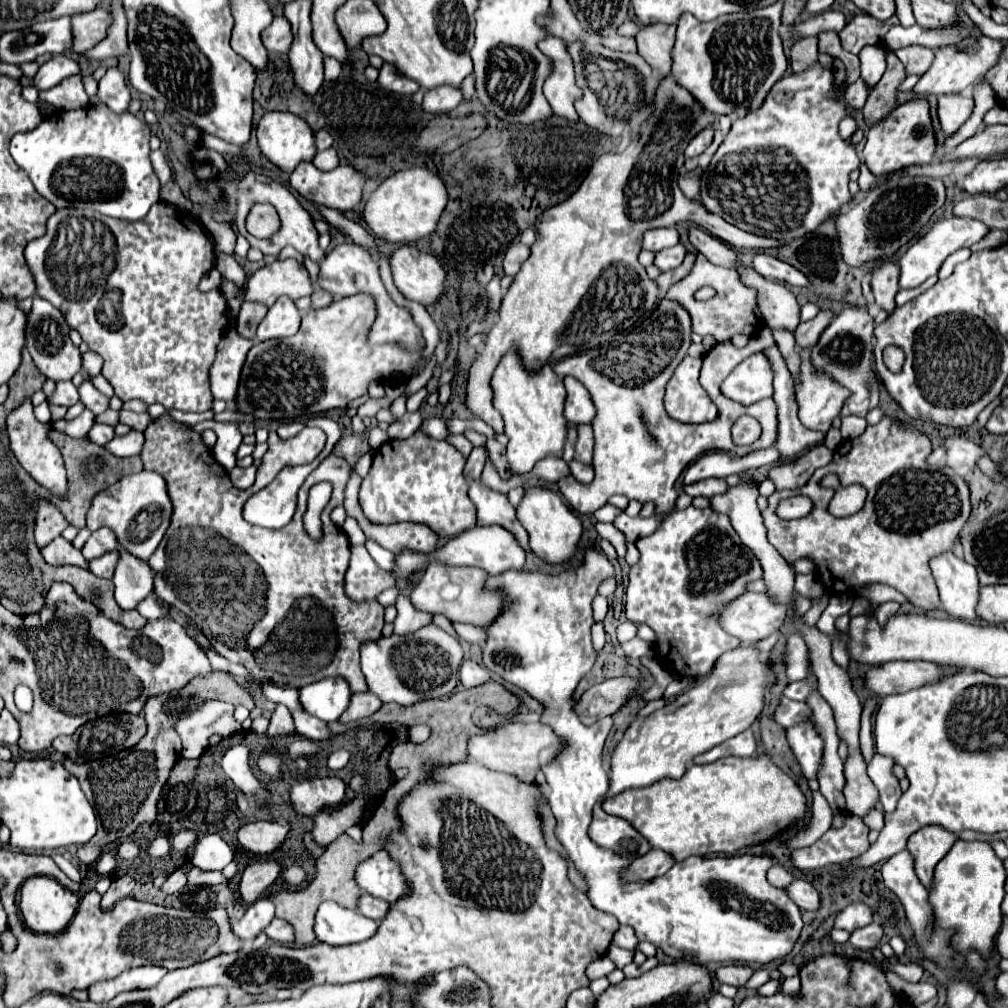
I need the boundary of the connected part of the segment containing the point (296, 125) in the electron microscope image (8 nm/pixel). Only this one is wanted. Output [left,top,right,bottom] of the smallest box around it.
[258,112,316,174]

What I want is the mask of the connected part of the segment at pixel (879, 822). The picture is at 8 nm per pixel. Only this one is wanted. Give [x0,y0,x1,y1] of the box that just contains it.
[863,808,884,830]

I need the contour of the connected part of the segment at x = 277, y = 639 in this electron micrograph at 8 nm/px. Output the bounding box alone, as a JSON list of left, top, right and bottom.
[140,412,384,692]

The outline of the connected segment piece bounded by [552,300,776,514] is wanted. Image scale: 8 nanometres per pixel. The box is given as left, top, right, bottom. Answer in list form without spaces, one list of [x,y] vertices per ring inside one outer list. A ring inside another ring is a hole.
[[[662,300],[658,308],[652,314],[648,314],[648,318],[644,318],[644,322],[634,332],[612,340],[608,346],[588,350],[580,356],[568,356],[556,362],[552,370],[560,378],[578,378],[590,392],[596,406],[596,416],[592,420],[596,438],[596,478],[590,484],[582,484],[572,474],[562,476],[558,482],[562,496],[568,500],[570,506],[574,506],[578,514],[596,512],[608,502],[612,494],[622,494],[628,500],[638,500],[642,504],[652,500],[656,502],[656,514],[672,510],[678,498],[678,492],[674,492],[674,482],[684,472],[684,468],[688,468],[690,462],[712,450],[740,456],[744,454],[744,446],[760,438],[760,424],[752,416],[744,416],[748,414],[748,410],[744,410],[742,404],[728,400],[720,392],[720,384],[730,374],[730,370],[744,358],[748,358],[754,352],[766,350],[774,344],[776,342],[772,331],[765,326],[759,333],[751,336],[744,348],[734,348],[730,342],[722,342],[706,354],[699,382],[718,408],[718,418],[708,424],[680,424],[666,414],[662,404],[666,384],[672,378],[680,360],[686,356],[686,348],[690,346],[690,318],[686,310],[682,310],[674,302]]]

